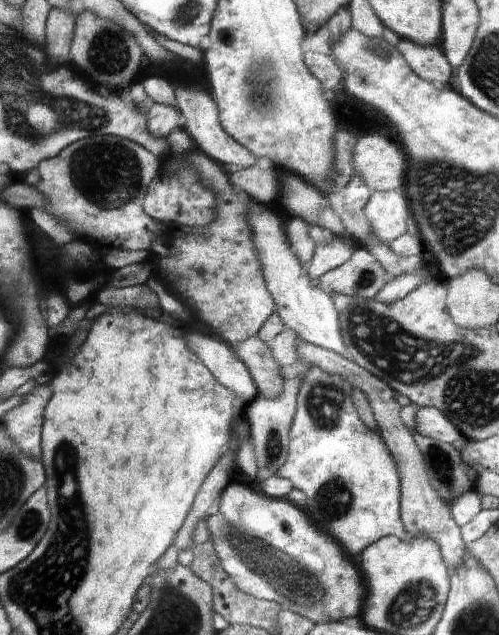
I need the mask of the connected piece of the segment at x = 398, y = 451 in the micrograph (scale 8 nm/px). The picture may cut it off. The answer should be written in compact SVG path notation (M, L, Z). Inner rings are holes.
M298 341L298 360L306 366L317 365L332 375L342 376L352 385L352 388L361 389L370 402L374 417L377 423L377 430L388 444L389 450L396 458L396 463L400 466L400 516L403 520L406 531L412 537L419 533L427 533L432 536L440 546L443 560L450 568L456 567L465 556L466 543L461 539L460 526L452 517L450 504L442 499L439 493L434 491L425 470L425 457L417 448L412 432L404 425L400 419L400 410L403 408L397 403L395 395L397 393L383 380L359 366L356 362L346 359L336 352L326 348L305 342Z

